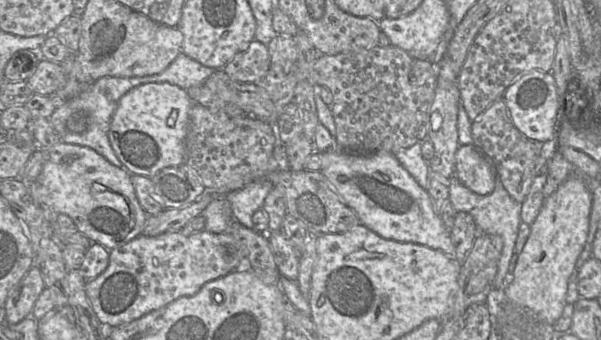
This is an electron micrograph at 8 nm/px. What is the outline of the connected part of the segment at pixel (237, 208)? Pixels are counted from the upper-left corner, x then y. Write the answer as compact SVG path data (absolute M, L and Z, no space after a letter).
M258 179L242 189L223 195L231 204L236 222L253 229L253 214L263 207L264 200L273 188L273 184L267 179Z

